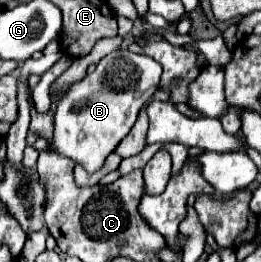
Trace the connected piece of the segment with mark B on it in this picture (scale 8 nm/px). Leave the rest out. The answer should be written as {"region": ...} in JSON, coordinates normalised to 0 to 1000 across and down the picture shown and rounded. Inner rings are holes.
{"region":[[[444,191],[391,221],[368,267],[299,321],[276,321],[222,397],[199,534],[215,573],[291,611],[337,656],[375,656],[460,534],[490,519],[559,385],[544,382],[544,359],[582,366],[598,351],[621,275],[621,252],[598,229],[498,191]]]}

